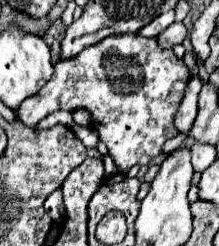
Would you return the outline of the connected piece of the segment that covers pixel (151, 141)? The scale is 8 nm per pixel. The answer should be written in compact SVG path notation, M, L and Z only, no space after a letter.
M124 33L102 39L86 47L74 59L58 61L52 79L20 109L18 119L34 127L40 119L54 111L86 109L92 115L92 127L98 131L100 141L108 147L120 173L128 173L132 165L148 165L164 145L176 135L174 113L182 101L184 87L190 79L188 67L178 59L172 49L160 49L156 39Z

